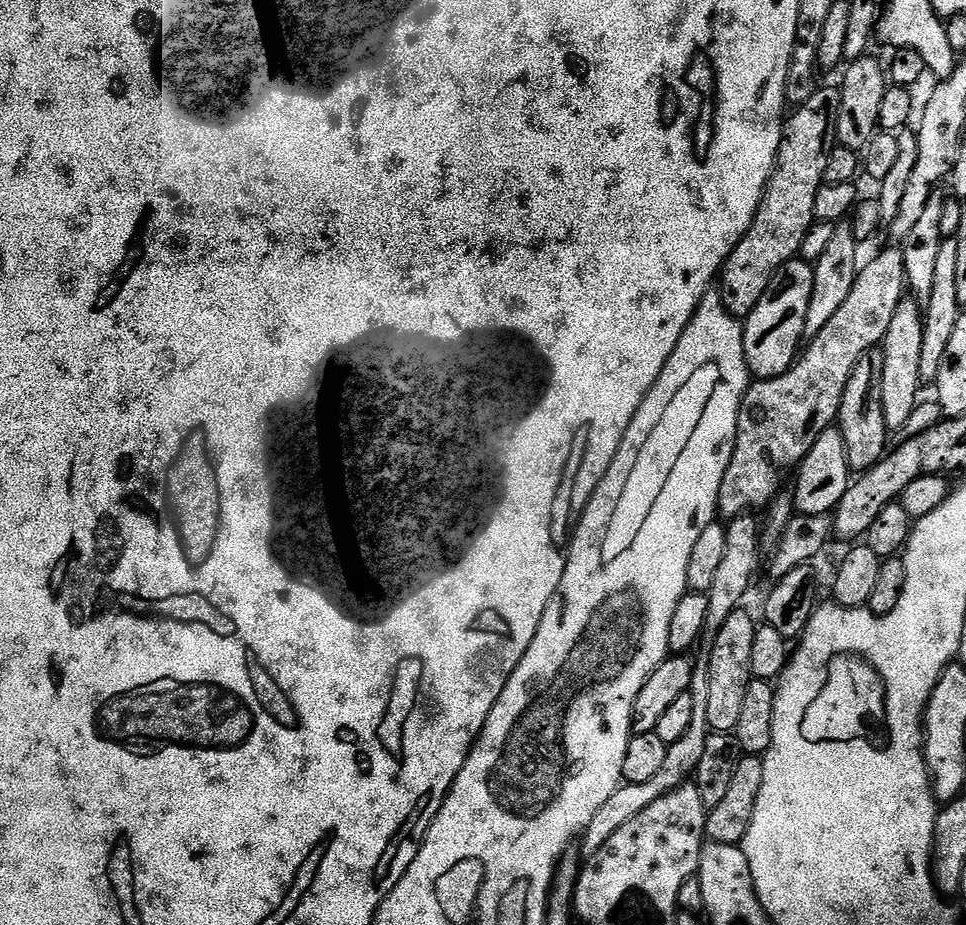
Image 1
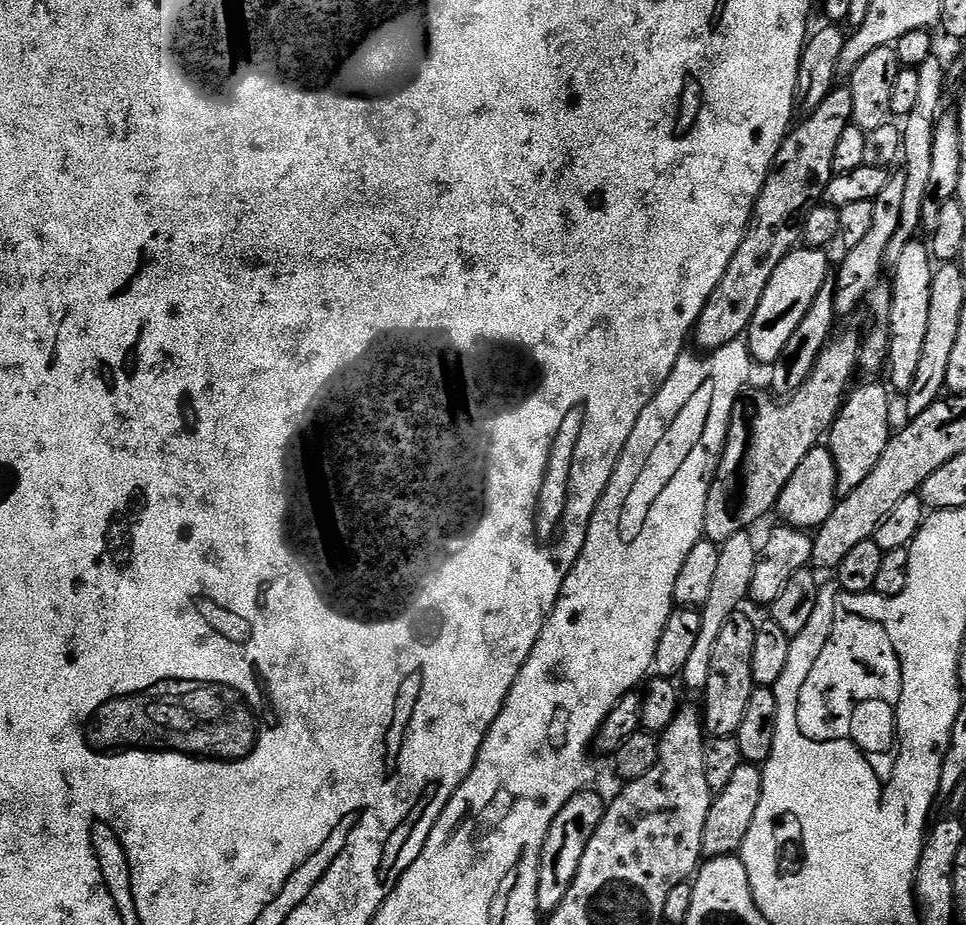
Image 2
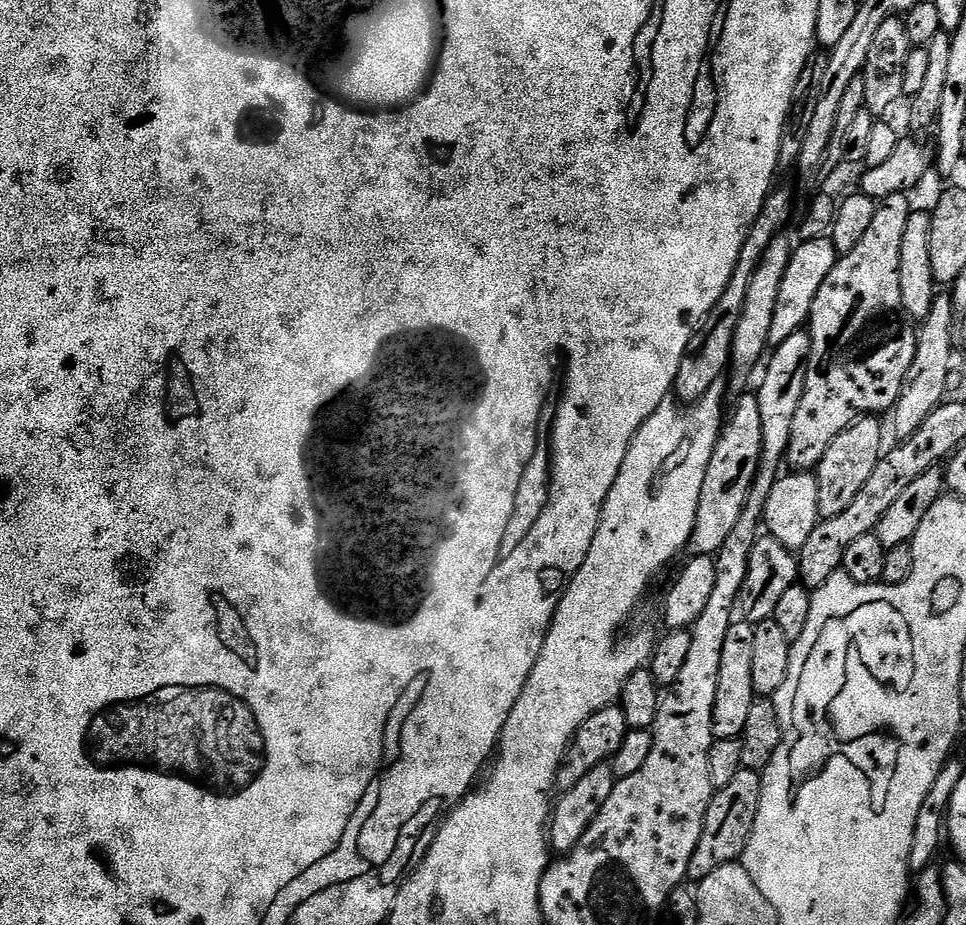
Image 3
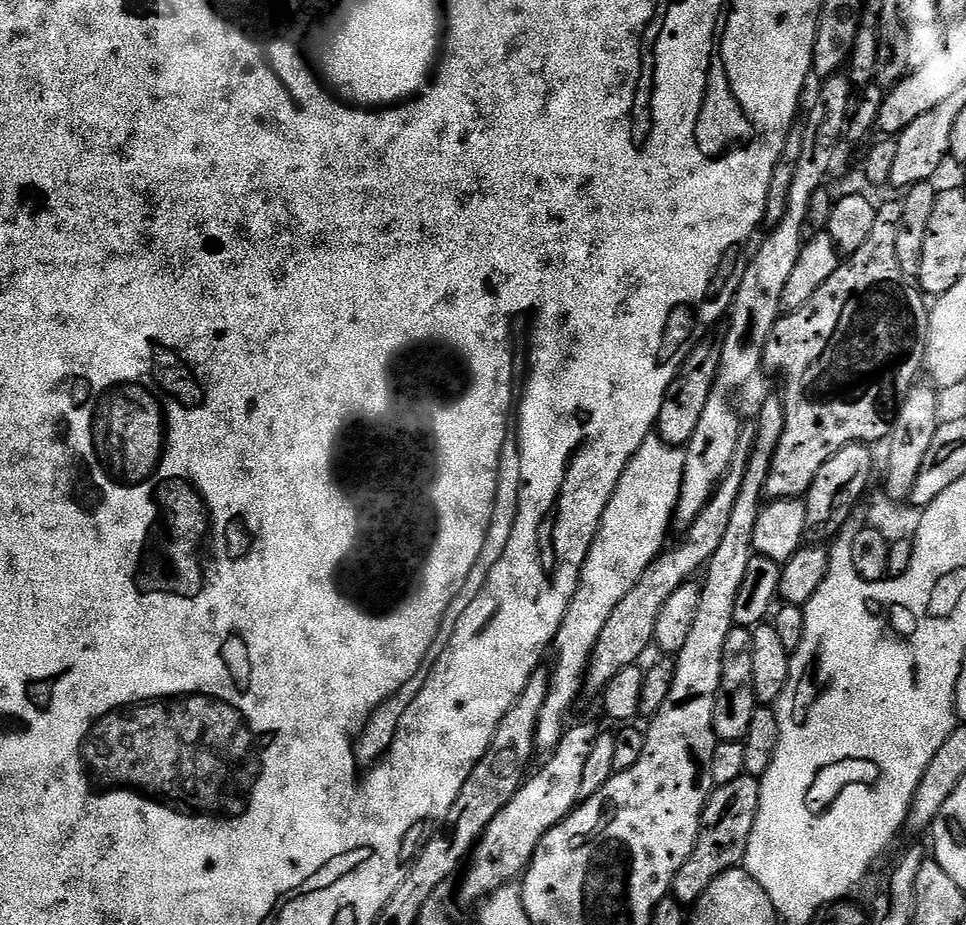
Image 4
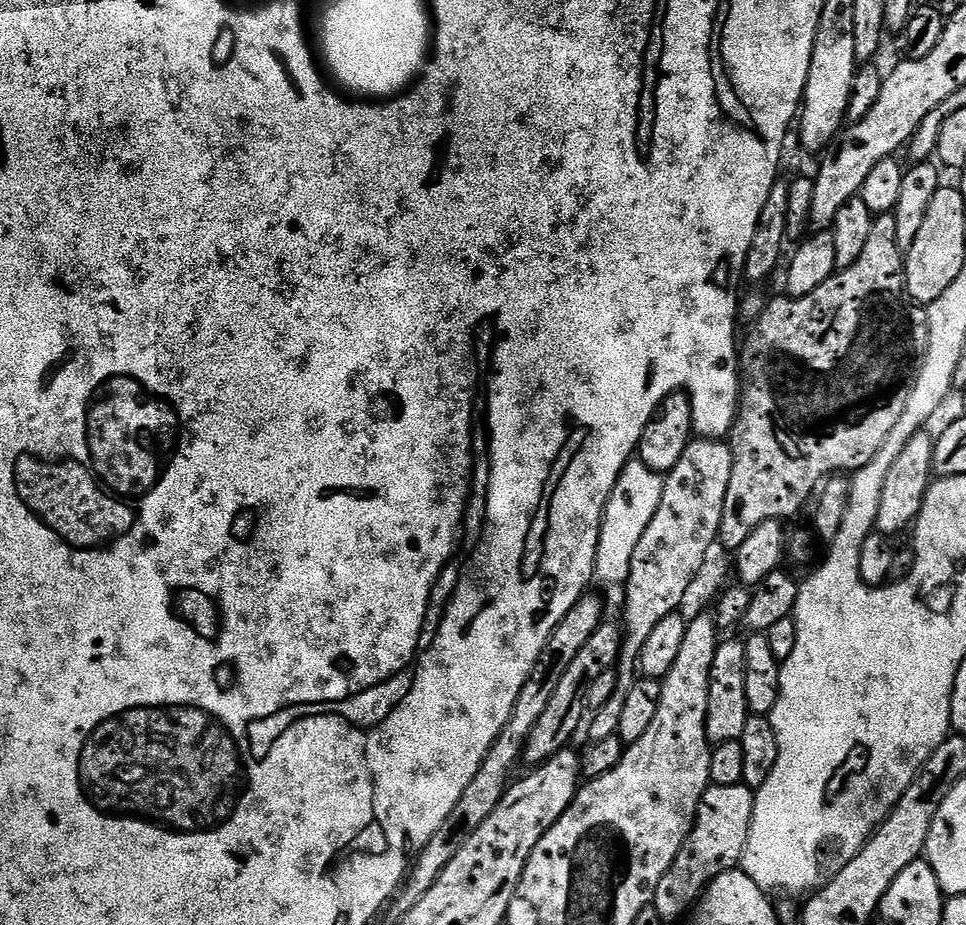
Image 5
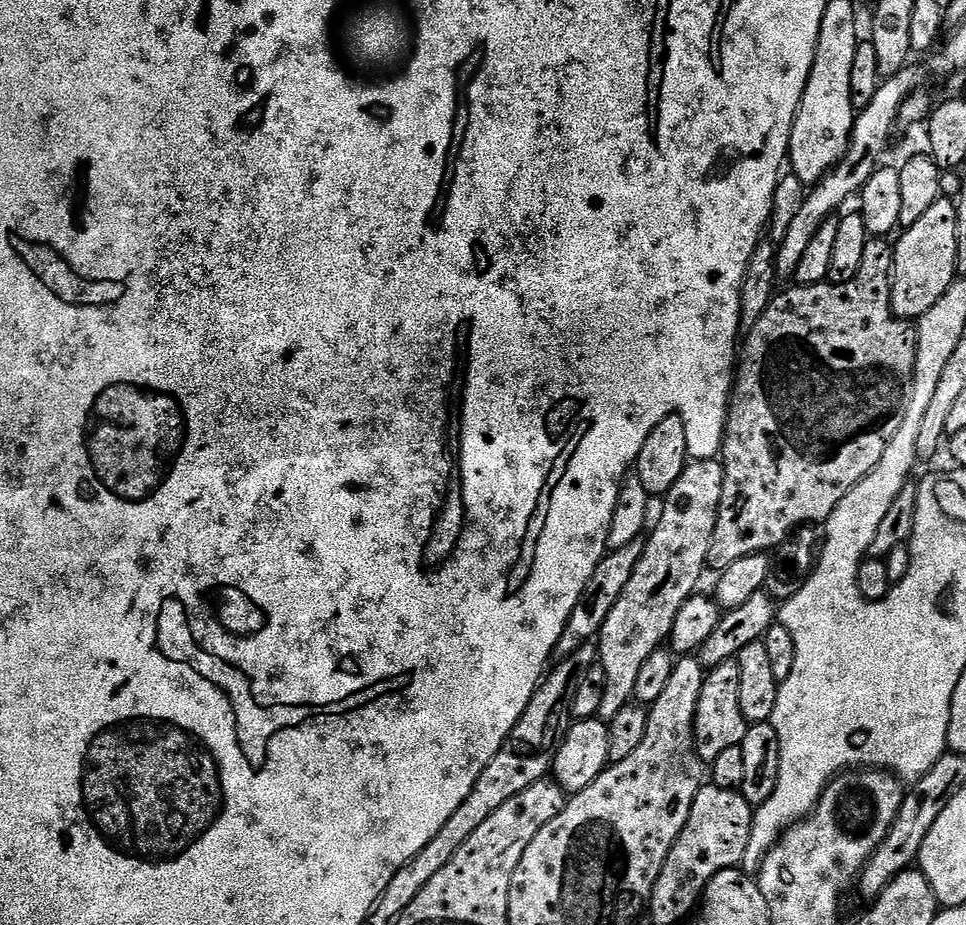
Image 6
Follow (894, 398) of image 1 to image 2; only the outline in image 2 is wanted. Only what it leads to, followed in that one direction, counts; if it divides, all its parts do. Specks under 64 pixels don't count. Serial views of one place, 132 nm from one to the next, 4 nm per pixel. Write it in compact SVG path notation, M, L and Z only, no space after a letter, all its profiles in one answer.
M917 238L906 242L902 255L894 262L896 270L890 274L892 301L888 307L888 362L886 373L892 379L891 387L906 394L914 386L914 376L922 363L922 350L926 343L926 330L930 326L930 286L934 271L934 257L929 245Z

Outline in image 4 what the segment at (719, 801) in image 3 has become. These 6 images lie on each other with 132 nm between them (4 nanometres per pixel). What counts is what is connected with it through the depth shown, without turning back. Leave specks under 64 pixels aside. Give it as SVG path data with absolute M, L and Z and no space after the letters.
M747 774L734 778L734 782L721 784L713 791L700 819L694 850L690 850L690 858L682 862L682 870L674 874L670 894L675 900L685 906L694 906L700 901L702 894L706 894L714 878L718 878L726 870L743 865L746 846L754 830L754 818L758 814L759 801L759 779Z

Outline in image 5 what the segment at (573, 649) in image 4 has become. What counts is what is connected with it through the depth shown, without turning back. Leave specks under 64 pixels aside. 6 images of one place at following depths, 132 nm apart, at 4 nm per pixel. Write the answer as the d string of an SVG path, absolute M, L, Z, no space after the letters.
M640 459L631 461L629 467L624 469L623 476L618 478L614 490L604 507L604 521L600 527L598 550L596 551L596 570L594 573L597 581L604 584L623 585L630 574L630 562L634 558L634 546L642 534L646 534L646 526L650 526L650 518L658 514L658 502L662 502L664 489L664 476L650 470Z

